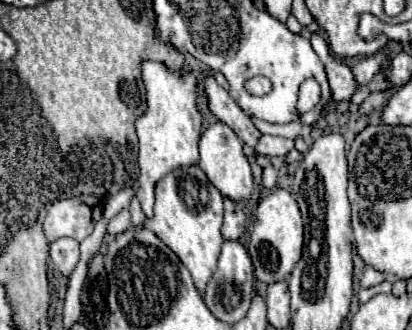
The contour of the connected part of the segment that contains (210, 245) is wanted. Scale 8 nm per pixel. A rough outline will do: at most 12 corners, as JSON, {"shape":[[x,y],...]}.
{"shape":[[198,165],[156,183],[154,231],[204,293],[222,195]]}

